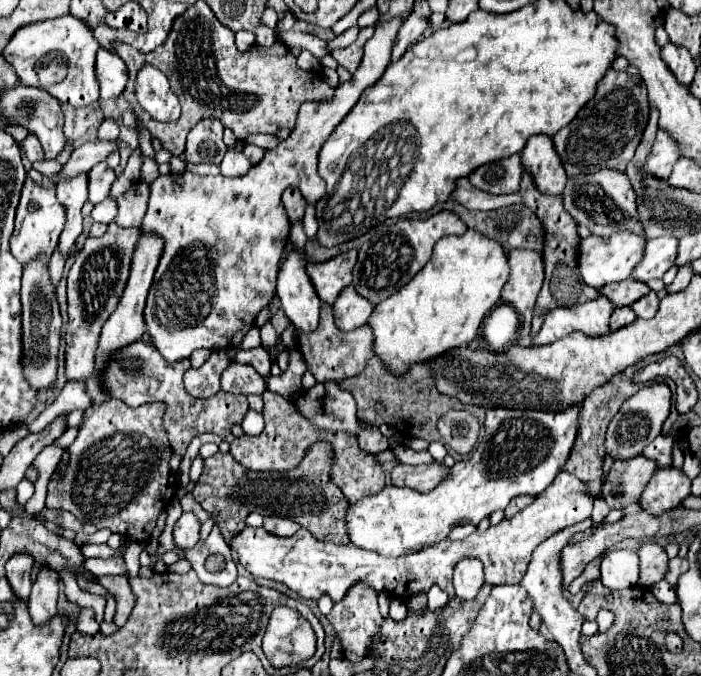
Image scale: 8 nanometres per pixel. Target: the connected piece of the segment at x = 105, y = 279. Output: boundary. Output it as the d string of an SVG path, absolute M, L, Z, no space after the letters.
M115 222L101 238L87 238L81 252L75 258L67 274L67 302L69 302L69 322L65 330L65 378L85 382L95 368L95 350L99 334L107 318L117 308L123 294L125 282L129 278L131 254L137 244L139 228L119 228Z

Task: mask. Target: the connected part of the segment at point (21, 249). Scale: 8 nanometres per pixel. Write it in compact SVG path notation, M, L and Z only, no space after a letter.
M27 176L15 214L15 232L11 236L13 256L23 264L27 264L35 256L39 256L43 262L49 262L51 252L61 236L63 224L65 224L65 206L57 200L53 182L49 178L43 178L43 182L37 184Z

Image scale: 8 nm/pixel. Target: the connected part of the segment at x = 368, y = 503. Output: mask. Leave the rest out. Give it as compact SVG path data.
M581 404L573 406L573 410L565 412L539 412L539 410L511 410L511 408L491 408L485 418L485 436L477 444L475 452L467 458L467 462L457 462L451 468L451 478L447 478L441 486L431 490L429 494L419 494L409 488L385 486L381 492L373 496L365 496L359 502L353 502L345 514L347 536L349 542L363 550L373 550L381 556L405 556L417 552L425 546L433 546L449 536L455 526L461 524L479 524L485 516L495 510L505 510L511 498L519 494L541 494L553 478L561 472L565 458L569 458L569 450L577 438L577 414Z

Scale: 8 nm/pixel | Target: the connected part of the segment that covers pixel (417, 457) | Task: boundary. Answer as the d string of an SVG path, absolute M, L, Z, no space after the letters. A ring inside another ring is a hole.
M399 446L399 448L395 448L393 452L395 452L397 460L399 460L399 462L403 462L403 464L413 464L413 462L429 464L429 462L433 462L433 460L431 460L431 454L429 454L427 450L425 450L425 452L415 452L415 450L411 450L411 448Z

